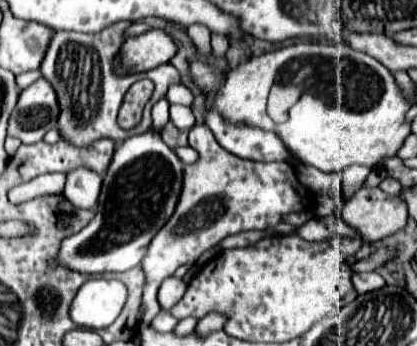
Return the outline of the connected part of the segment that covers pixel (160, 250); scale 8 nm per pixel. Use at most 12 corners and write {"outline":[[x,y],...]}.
{"outline":[[191,127],[175,217],[151,241],[139,315],[229,235],[305,209],[291,163],[243,161]]}

